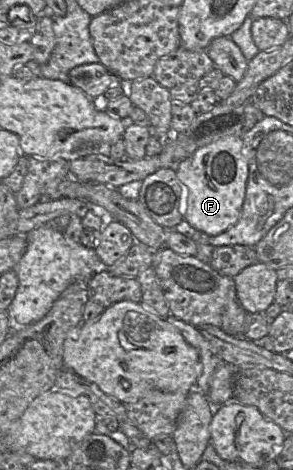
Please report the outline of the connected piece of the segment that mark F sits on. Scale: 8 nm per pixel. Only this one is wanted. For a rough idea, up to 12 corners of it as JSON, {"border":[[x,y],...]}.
{"border":[[242,138],[198,148],[175,172],[181,214],[216,236],[238,221]]}

